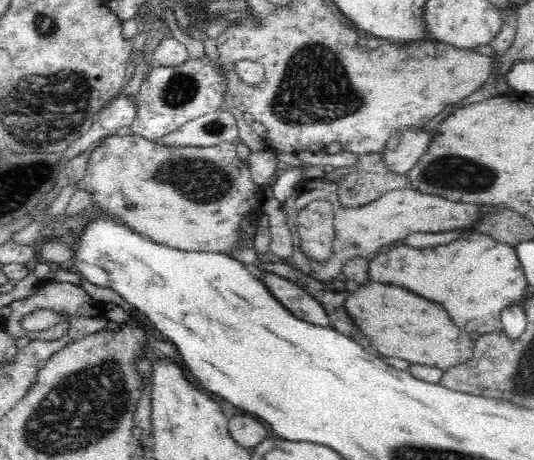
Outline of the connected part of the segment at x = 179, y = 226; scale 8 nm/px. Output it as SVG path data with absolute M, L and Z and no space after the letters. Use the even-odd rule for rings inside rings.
M129 134L112 136L101 139L100 145L93 150L89 156L87 170L82 181L78 183L77 190L90 192L94 205L98 206L98 210L105 212L111 217L116 217L120 221L126 223L128 227L138 231L138 233L152 239L160 244L168 244L172 248L185 250L190 252L218 252L232 257L232 250L240 248L240 224L244 220L244 216L252 214L256 206L261 206L264 198L264 192L252 181L251 171L247 161L242 160L237 153L237 143L220 142L216 146L166 146L158 144L156 140L150 140L137 134Z

